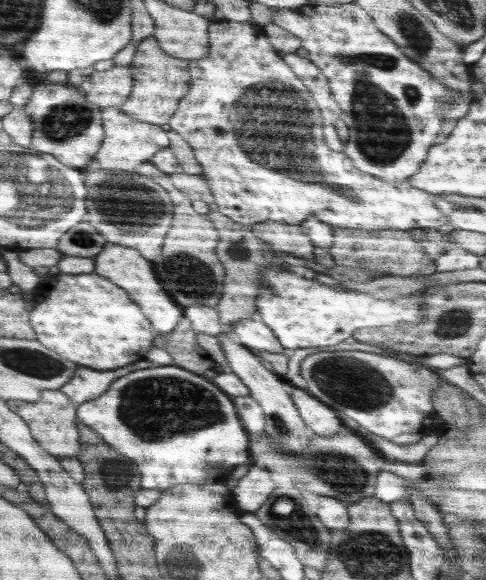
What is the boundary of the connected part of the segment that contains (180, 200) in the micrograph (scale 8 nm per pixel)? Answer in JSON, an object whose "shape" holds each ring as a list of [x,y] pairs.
{"shape":[[[142,163],[142,165],[136,169],[136,173],[140,173],[140,175],[144,175],[144,177],[152,179],[154,183],[160,183],[160,187],[164,187],[164,189],[168,191],[168,195],[170,195],[170,199],[172,199],[172,203],[174,203],[174,219],[172,219],[172,227],[170,227],[170,231],[168,231],[168,235],[166,235],[166,239],[164,239],[162,257],[152,261],[152,263],[154,263],[154,265],[152,265],[152,271],[154,271],[156,279],[160,281],[160,285],[166,289],[168,295],[172,297],[176,303],[186,305],[186,307],[182,308],[188,308],[190,305],[201,305],[200,307],[206,305],[206,307],[216,309],[216,305],[223,294],[222,283],[224,281],[225,272],[224,269],[222,269],[220,261],[216,259],[216,253],[214,253],[218,231],[216,231],[216,228],[212,225],[212,221],[208,221],[206,215],[198,215],[198,213],[190,207],[188,195],[184,195],[182,191],[178,191],[178,189],[172,185],[168,173],[158,171],[152,163]]]}

